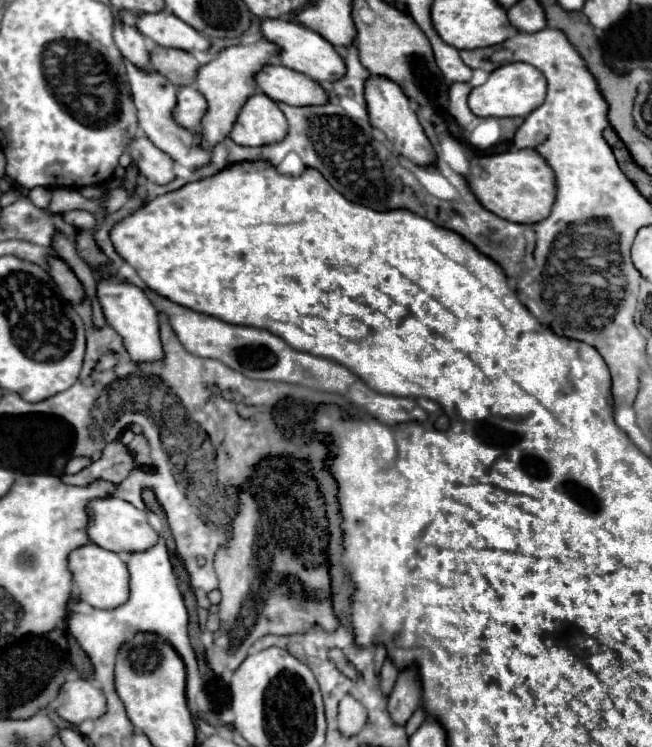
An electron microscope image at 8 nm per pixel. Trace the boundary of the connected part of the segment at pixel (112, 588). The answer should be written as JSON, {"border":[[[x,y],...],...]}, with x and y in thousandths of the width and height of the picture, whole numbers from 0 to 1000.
{"border":[[[132,728],[126,734],[117,734],[107,744],[107,766],[113,771],[113,793],[123,803],[135,806],[144,814],[172,817],[190,809],[199,798],[199,768],[193,752],[169,736],[160,736],[147,728]]]}

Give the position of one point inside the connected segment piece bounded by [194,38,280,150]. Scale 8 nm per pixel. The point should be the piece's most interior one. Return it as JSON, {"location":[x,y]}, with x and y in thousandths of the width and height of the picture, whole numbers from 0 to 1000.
{"location":[348,110]}

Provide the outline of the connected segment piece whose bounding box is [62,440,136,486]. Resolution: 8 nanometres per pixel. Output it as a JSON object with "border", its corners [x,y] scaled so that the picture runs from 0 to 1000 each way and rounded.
{"border":[[[175,589],[160,600],[153,616],[141,618],[135,627],[129,627],[113,637],[95,637],[95,643],[101,648],[117,648],[117,651],[132,651],[147,640],[184,648],[190,640],[196,640],[206,624],[209,624],[206,608],[196,602],[196,597],[190,597],[184,589]]]}

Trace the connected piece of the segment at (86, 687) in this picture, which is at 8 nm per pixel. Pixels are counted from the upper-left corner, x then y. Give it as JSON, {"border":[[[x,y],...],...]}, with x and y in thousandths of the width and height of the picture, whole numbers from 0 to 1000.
{"border":[[[129,908],[107,910],[92,924],[86,953],[120,972],[129,964],[147,964],[163,956],[163,932],[147,916]]]}

